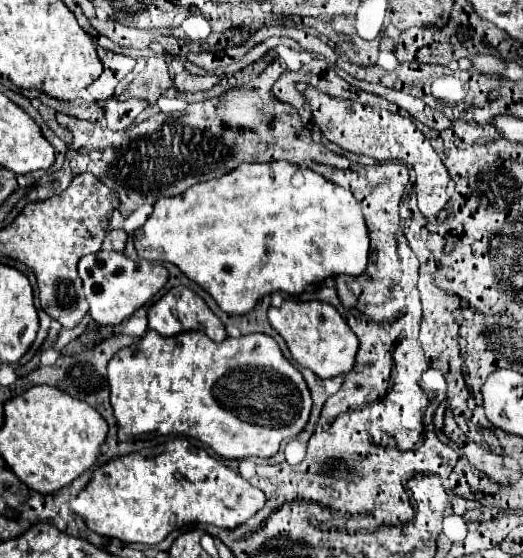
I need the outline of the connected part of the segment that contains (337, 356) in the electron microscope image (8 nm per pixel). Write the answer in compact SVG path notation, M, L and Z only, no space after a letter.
M285 299L281 307L269 307L269 323L285 339L291 357L299 365L311 369L317 377L329 379L351 371L359 341L333 305L325 301L295 303L293 299Z

